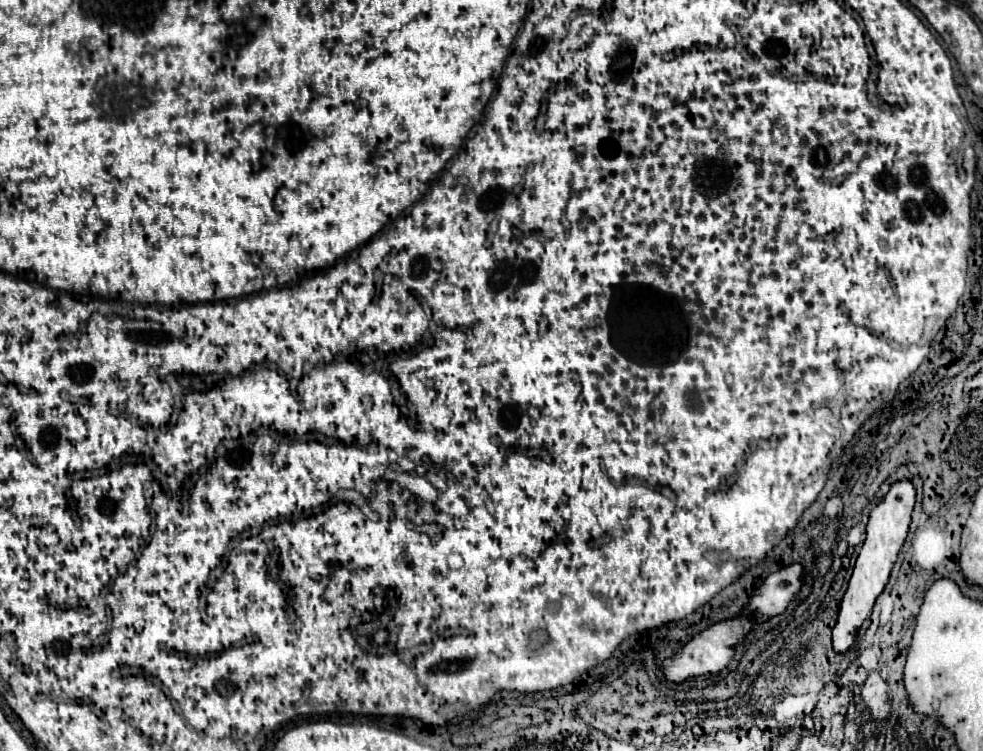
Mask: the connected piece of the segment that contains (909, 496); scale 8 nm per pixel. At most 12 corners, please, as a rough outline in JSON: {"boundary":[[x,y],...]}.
{"boundary":[[891,484],[871,510],[833,628],[855,642],[905,542],[915,486]]}

